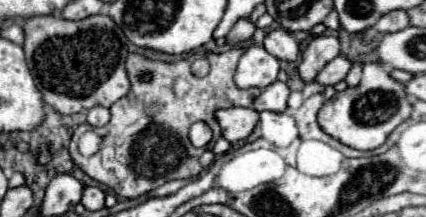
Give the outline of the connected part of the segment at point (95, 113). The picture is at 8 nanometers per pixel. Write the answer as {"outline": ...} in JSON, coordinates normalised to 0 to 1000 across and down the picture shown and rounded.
{"outline":[[[221,488],[221,498],[211,498],[211,516],[207,516],[207,562],[211,562],[216,581],[244,581],[244,571],[254,562],[254,544],[258,544],[258,516],[254,516],[254,498],[244,498],[244,488]]]}

